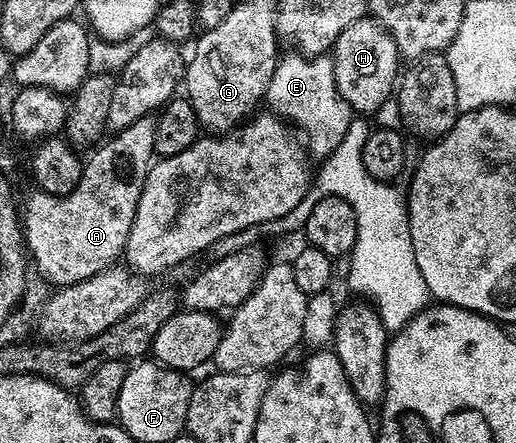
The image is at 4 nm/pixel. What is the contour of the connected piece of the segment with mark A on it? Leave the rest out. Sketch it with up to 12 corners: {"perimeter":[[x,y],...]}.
{"perimeter":[[155,118],[105,138],[68,195],[23,204],[28,254],[69,287],[123,256]]}

